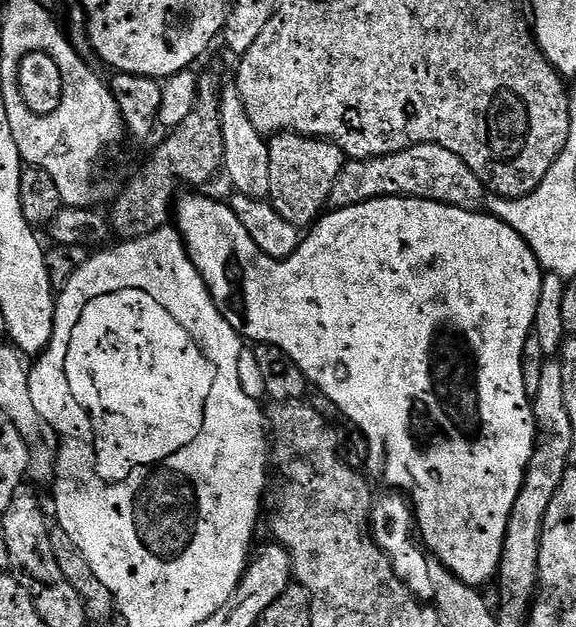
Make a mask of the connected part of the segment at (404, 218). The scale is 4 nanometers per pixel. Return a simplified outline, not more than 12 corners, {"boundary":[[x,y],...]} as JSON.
{"boundary":[[387,196],[294,254],[174,224],[226,322],[368,439],[477,590],[536,449],[546,273]]}

